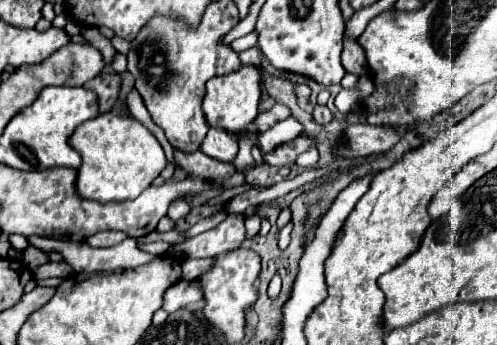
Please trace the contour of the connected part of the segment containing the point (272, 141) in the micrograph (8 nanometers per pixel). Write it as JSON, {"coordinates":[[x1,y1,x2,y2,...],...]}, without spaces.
{"coordinates":[[289,117,285,121,279,121,275,123,271,129,263,131,259,135,259,141,257,145,267,153,269,149,275,149,283,143,289,143,291,139,295,139,299,133,303,131,303,123,297,119,297,117]]}

